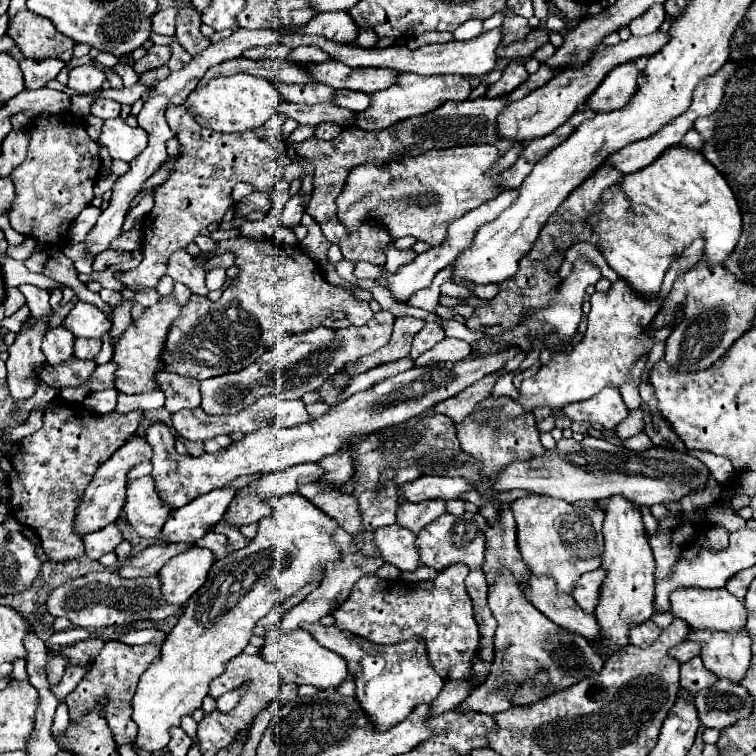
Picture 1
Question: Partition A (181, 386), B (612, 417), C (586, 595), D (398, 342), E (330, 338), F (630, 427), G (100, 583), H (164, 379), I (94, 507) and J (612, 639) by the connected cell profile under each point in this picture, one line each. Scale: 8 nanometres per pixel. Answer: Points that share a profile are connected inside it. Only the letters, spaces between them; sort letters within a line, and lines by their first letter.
A H
B
C
D
E
F
G
I
J

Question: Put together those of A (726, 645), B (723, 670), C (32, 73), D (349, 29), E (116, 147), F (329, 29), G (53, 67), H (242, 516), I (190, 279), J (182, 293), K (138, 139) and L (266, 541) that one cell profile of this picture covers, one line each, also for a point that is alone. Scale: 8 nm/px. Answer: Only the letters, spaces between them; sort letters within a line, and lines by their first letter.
A B
C G
D F
E K
H
I
J
L

